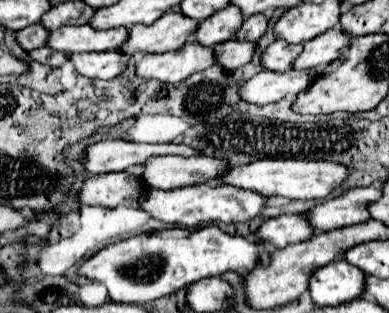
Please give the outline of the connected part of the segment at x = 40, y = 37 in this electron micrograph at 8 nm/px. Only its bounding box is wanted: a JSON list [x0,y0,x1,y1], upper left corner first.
[17,24,47,50]

